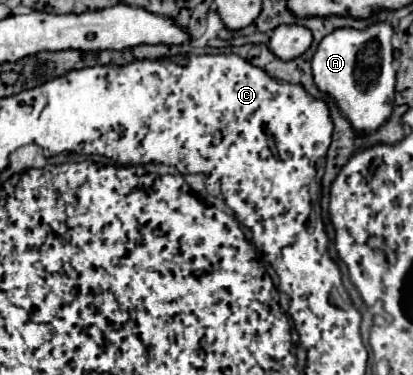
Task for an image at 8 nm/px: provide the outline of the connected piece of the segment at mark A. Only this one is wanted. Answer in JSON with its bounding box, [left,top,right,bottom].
[313,22,395,132]

